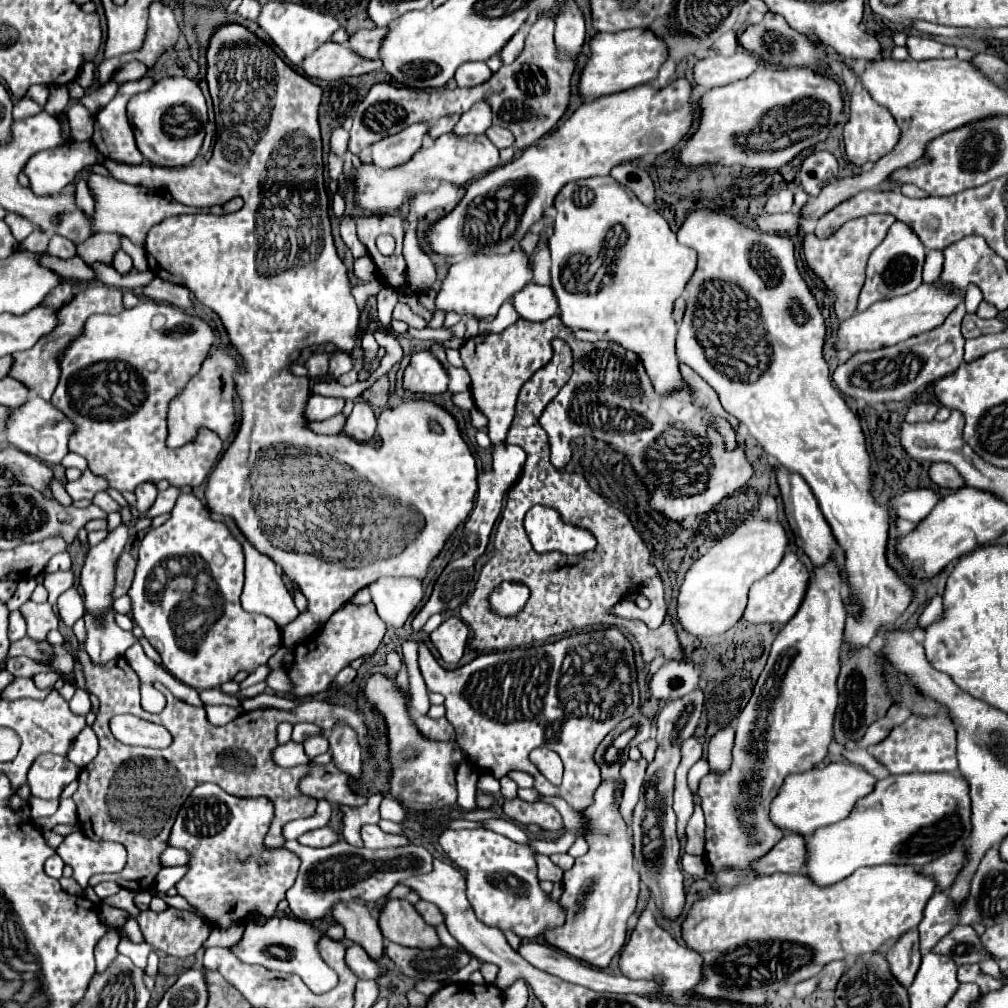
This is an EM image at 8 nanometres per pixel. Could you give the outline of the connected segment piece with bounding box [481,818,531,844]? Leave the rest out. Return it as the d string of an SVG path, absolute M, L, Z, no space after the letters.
M489 818L489 820L483 820L481 824L483 824L483 828L489 828L489 830L493 830L493 832L499 832L499 834L503 834L503 836L515 840L515 842L523 842L523 844L529 844L529 842L531 842L529 836L527 836L527 832L525 832L523 828L519 828L517 824L509 822L509 820Z

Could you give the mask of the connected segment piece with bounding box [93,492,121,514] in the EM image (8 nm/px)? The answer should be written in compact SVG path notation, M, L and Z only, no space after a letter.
M97 492L95 498L93 498L93 504L97 504L101 510L105 510L107 514L109 512L115 512L115 510L121 510L121 506L107 494L107 492Z

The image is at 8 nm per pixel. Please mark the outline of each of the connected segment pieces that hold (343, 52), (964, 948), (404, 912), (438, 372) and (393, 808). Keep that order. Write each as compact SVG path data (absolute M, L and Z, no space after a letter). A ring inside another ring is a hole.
M325 42L313 54L309 54L303 64L303 72L311 80L335 82L349 76L363 76L367 72L379 70L379 60L359 60L347 46Z
M955 926L943 940L939 940L933 952L943 952L951 956L959 966L977 964L991 958L991 954L983 948L979 934L971 926Z
M389 900L379 914L379 926L385 940L407 948L433 950L441 946L437 930L425 924L415 908L405 900Z
M419 350L411 356L411 364L407 366L403 376L403 384L413 392L443 394L449 384L449 374L429 350Z
M383 798L379 810L381 810L381 818L385 820L397 822L397 824L405 824L409 820L409 812L395 798Z

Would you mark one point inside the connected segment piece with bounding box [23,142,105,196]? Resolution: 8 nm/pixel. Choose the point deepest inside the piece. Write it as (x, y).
(49, 171)

